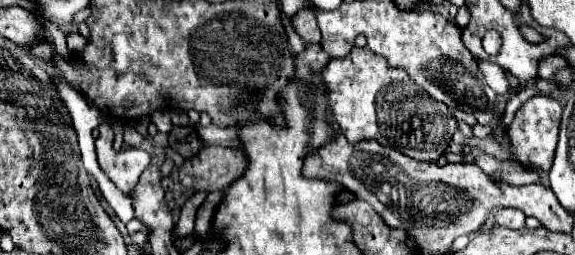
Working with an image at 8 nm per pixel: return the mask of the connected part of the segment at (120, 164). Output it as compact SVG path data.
M108 123L100 125L100 135L96 139L96 153L102 171L116 183L120 191L132 195L142 171L150 163L150 155L144 149L128 147L128 149L114 149L114 133Z

